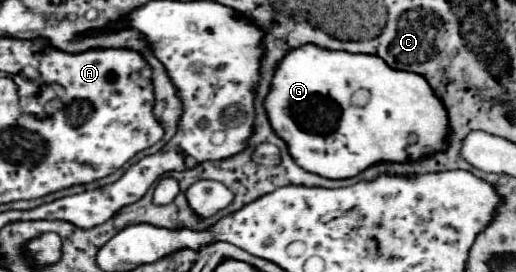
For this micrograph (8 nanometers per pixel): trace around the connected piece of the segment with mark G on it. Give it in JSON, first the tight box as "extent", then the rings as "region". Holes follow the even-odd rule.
{"extent":[265,44,447,180],"region":[[[313,44],[285,54],[277,66],[265,108],[273,130],[287,142],[295,162],[307,172],[331,180],[355,178],[377,162],[415,162],[419,156],[427,156],[427,152],[443,152],[443,140],[447,140],[447,108],[443,108],[443,100],[439,100],[423,76],[393,70],[379,56],[329,52]],[[361,90],[369,92],[365,100],[359,96]]]}

